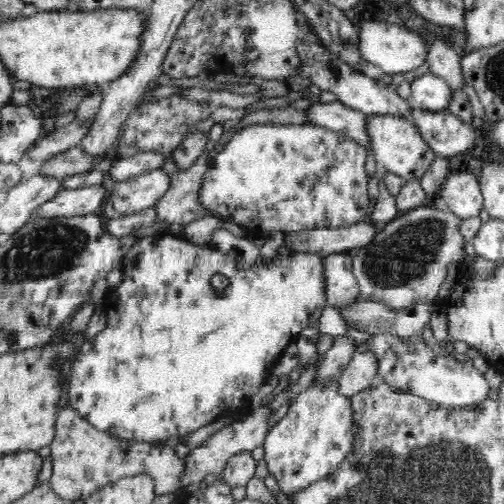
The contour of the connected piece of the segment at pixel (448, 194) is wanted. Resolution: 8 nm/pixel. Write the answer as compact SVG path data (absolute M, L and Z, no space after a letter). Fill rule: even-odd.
M464 169L451 174L439 193L442 205L462 219L478 217L485 208L478 176Z

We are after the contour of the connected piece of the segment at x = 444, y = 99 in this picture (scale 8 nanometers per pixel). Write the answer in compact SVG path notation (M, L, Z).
M432 72L413 78L410 86L410 102L420 110L442 112L452 104L453 91L445 80Z

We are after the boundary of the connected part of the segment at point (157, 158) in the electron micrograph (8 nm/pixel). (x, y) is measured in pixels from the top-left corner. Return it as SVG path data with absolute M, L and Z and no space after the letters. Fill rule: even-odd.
M141 151L127 158L114 159L106 167L108 176L115 183L119 183L150 171L162 169L162 166L166 164L166 158L171 154Z

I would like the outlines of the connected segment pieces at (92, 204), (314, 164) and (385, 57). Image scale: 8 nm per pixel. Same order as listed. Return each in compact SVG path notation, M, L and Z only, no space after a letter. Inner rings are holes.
M102 184L66 189L57 198L44 204L36 218L58 218L58 216L95 214L104 208L109 190Z
M276 123L242 125L230 135L222 150L211 156L210 168L203 181L201 200L215 217L235 222L247 235L265 237L273 231L285 234L364 223L372 208L365 172L366 157L365 148L352 138L328 127Z
M362 21L359 24L360 51L368 62L382 69L385 73L394 74L410 72L424 66L430 54L430 45L418 31L409 31L400 23L382 21Z

